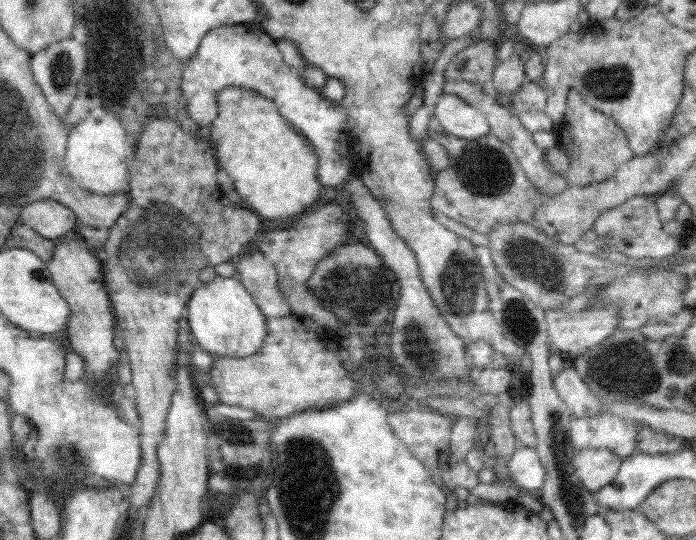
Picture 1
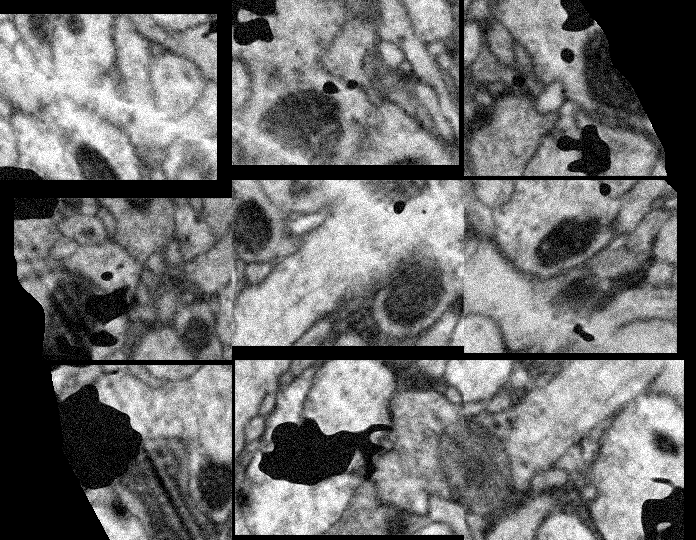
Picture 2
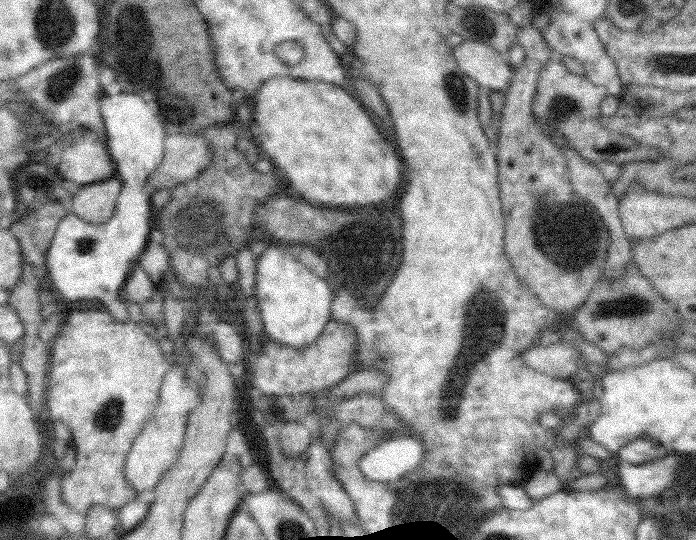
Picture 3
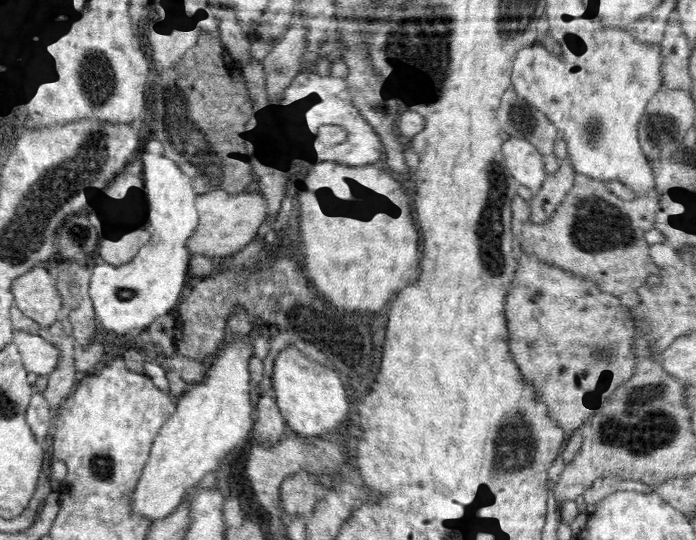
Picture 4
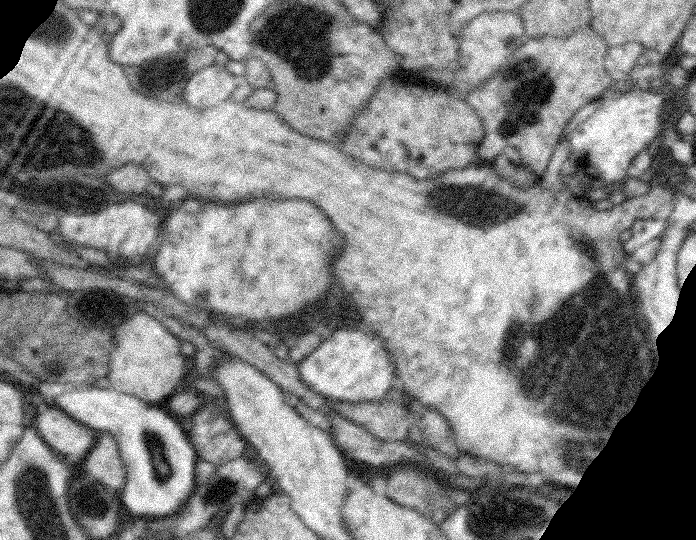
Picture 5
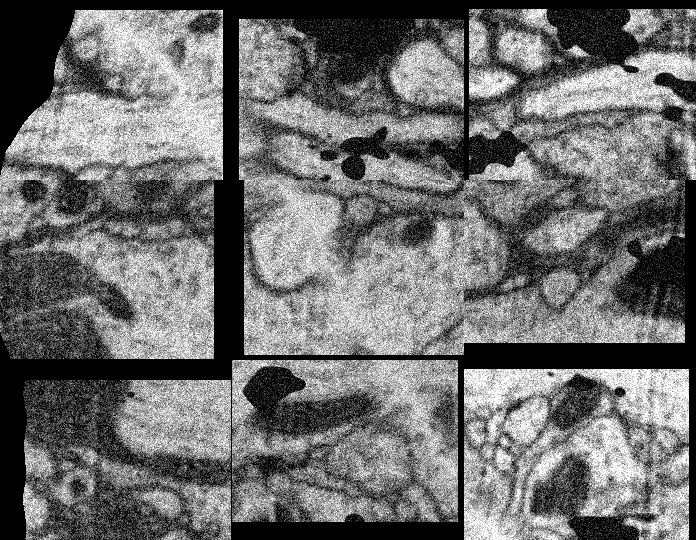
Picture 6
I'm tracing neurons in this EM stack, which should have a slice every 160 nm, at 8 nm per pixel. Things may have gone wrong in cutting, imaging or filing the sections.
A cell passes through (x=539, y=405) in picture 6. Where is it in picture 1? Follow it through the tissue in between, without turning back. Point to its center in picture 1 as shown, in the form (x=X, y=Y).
(x=459, y=118)

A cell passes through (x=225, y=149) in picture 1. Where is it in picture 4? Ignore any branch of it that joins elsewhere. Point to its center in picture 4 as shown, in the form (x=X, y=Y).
(x=354, y=226)

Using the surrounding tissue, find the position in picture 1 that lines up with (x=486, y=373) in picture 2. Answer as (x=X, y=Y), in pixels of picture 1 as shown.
(x=220, y=336)

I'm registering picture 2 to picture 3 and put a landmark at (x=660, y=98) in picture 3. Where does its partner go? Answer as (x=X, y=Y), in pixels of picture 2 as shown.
(x=125, y=148)

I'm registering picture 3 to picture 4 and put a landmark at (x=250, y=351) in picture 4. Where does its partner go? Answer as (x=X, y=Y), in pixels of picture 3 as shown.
(x=242, y=276)

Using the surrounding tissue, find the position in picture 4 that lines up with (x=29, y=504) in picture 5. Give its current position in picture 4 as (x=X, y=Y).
(x=49, y=192)

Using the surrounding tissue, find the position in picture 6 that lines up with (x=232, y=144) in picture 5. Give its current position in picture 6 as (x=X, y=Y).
(x=479, y=375)

